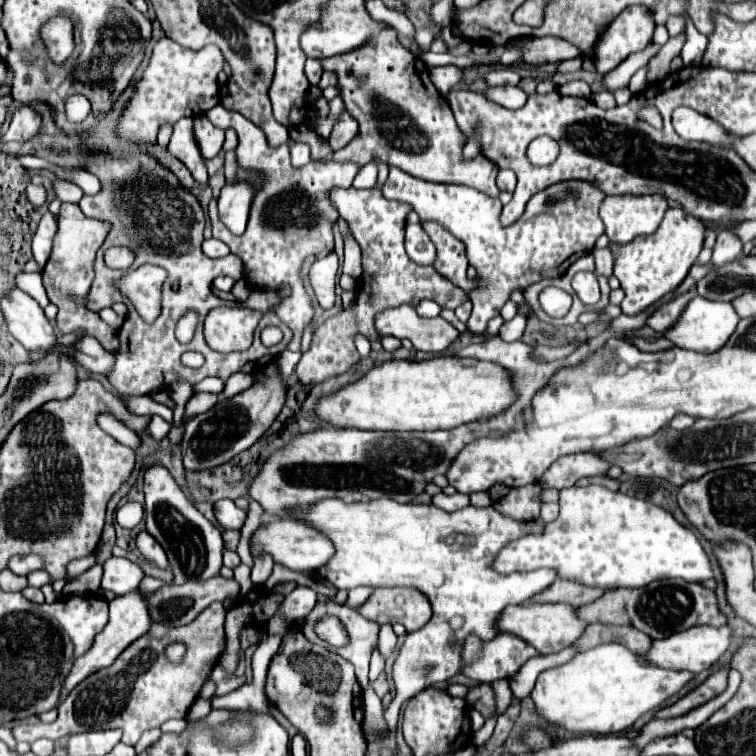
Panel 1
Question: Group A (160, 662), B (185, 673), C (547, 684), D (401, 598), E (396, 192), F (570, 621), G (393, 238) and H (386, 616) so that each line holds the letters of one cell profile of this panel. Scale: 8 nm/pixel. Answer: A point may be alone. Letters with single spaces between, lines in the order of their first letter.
A B
C
D H
E
F
G

